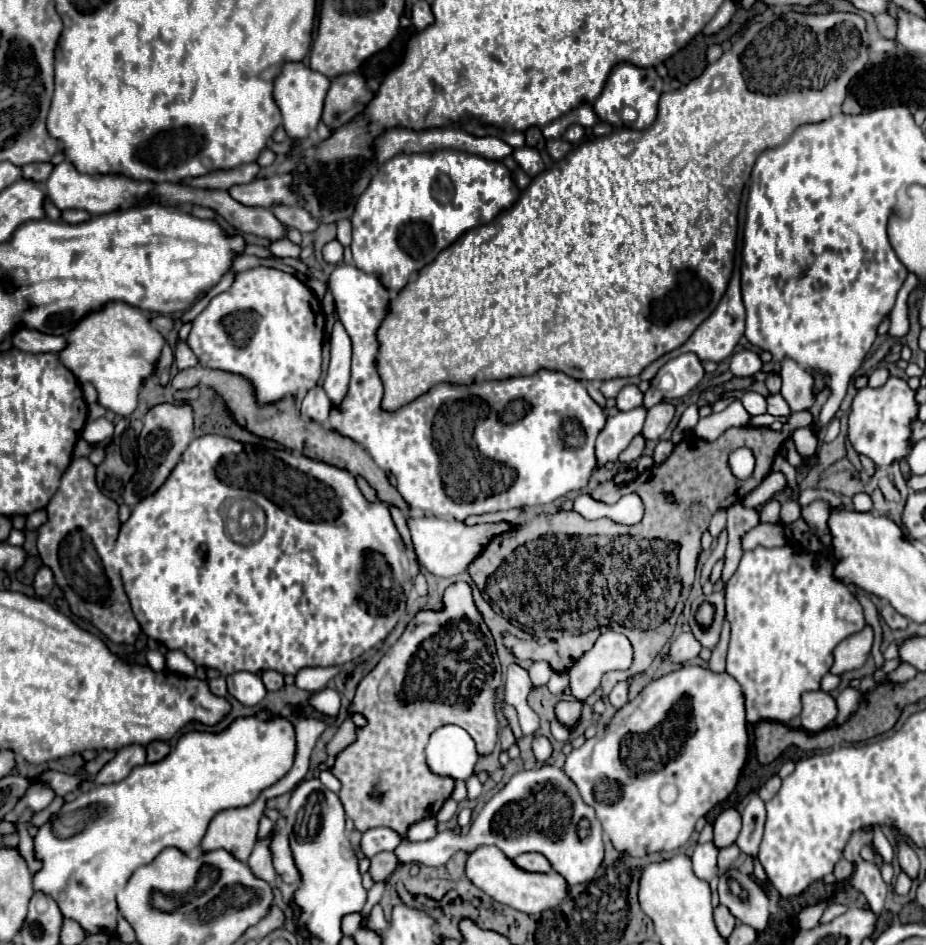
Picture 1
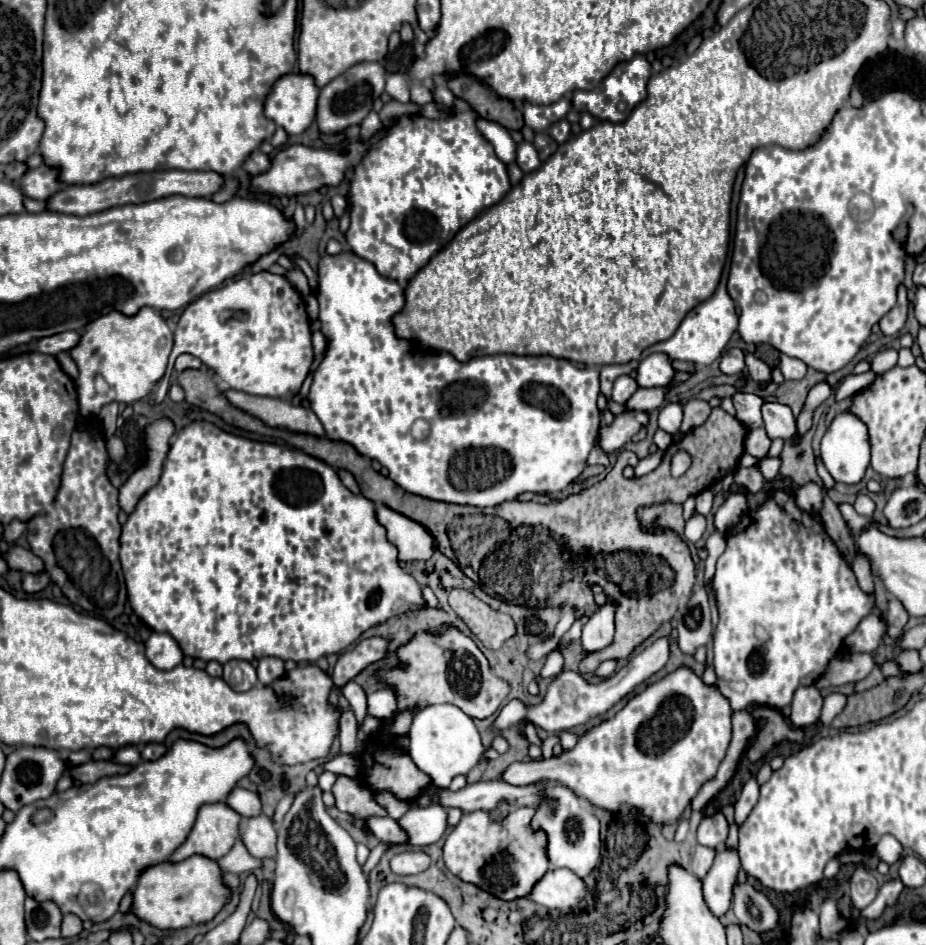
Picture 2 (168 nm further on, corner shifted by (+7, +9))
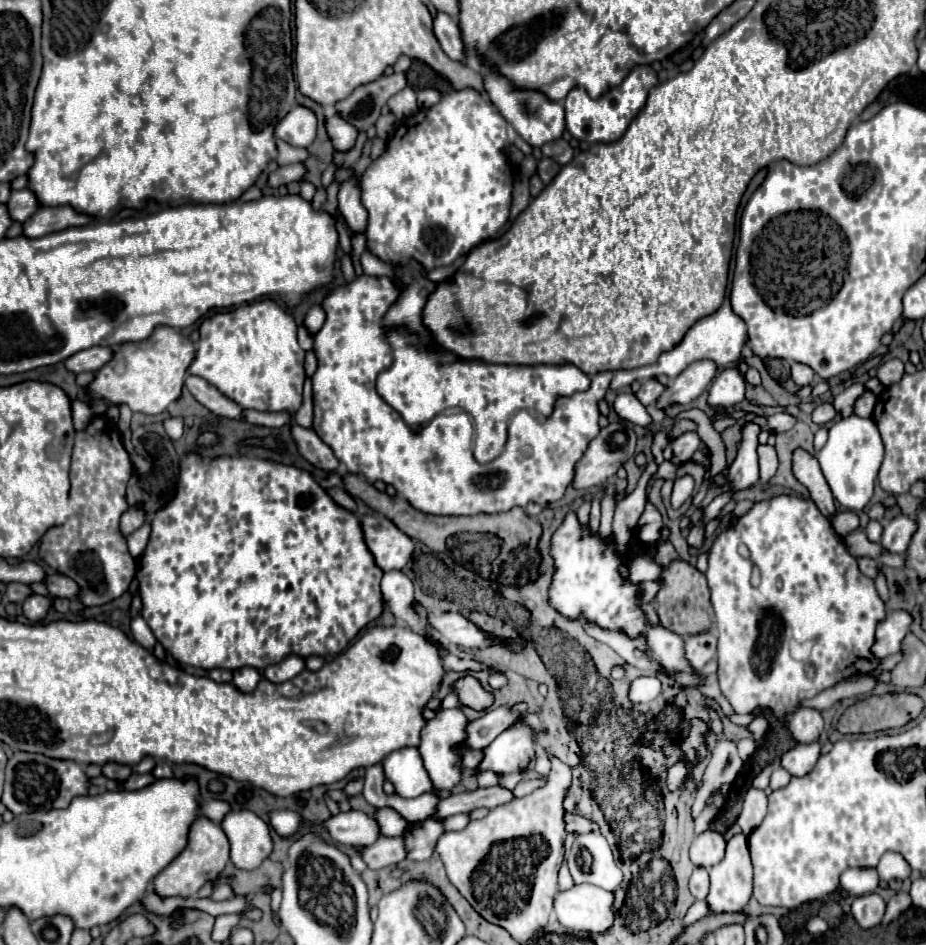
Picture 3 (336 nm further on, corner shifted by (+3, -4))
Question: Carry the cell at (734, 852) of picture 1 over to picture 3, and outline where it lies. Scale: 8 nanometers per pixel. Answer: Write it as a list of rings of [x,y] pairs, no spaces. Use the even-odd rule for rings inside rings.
[[[696,867],[694,873],[692,873],[692,877],[690,877],[690,891],[692,891],[692,895],[696,899],[706,899],[708,885],[710,885],[708,871],[704,867]]]

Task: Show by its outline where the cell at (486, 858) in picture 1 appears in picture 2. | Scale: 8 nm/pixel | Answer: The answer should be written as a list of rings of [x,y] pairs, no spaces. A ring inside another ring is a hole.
[[[550,868],[544,874],[544,878],[534,886],[530,900],[563,914],[576,908],[586,896],[586,892],[588,892],[586,882],[572,870]]]

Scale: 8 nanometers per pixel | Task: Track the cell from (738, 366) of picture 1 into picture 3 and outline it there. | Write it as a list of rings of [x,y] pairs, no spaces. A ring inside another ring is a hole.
[[[734,367],[722,369],[710,387],[708,403],[714,407],[730,409],[734,403],[740,403],[744,399],[744,391],[746,391],[746,381],[740,375],[740,371]]]

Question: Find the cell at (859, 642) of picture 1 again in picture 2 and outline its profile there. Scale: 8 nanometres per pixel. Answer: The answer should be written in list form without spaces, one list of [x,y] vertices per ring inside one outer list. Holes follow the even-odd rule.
[[[868,614],[856,628],[856,632],[852,632],[852,636],[848,636],[844,640],[844,644],[848,646],[850,652],[876,652],[876,648],[880,646],[884,634],[886,634],[888,622],[884,616],[876,616],[876,614]]]

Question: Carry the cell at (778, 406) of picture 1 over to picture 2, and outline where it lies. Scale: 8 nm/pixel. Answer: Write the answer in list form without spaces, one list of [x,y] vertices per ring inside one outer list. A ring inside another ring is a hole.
[[[764,404],[762,406],[762,418],[768,438],[794,438],[796,436],[796,420],[792,416],[792,410],[784,404]]]

